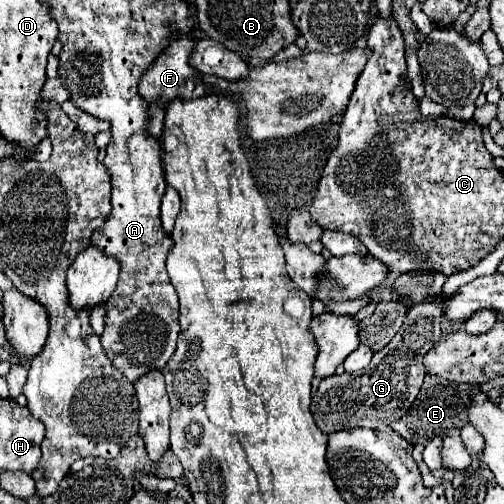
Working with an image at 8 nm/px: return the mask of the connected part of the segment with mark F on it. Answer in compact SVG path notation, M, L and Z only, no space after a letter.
M175 35L169 49L165 49L165 53L161 53L145 71L145 77L139 83L139 95L147 101L147 103L159 103L163 109L167 109L167 105L173 99L181 99L181 101L189 101L189 99L199 99L205 95L205 87L197 77L197 71L189 65L189 53L193 49L193 41L189 41L189 35Z

